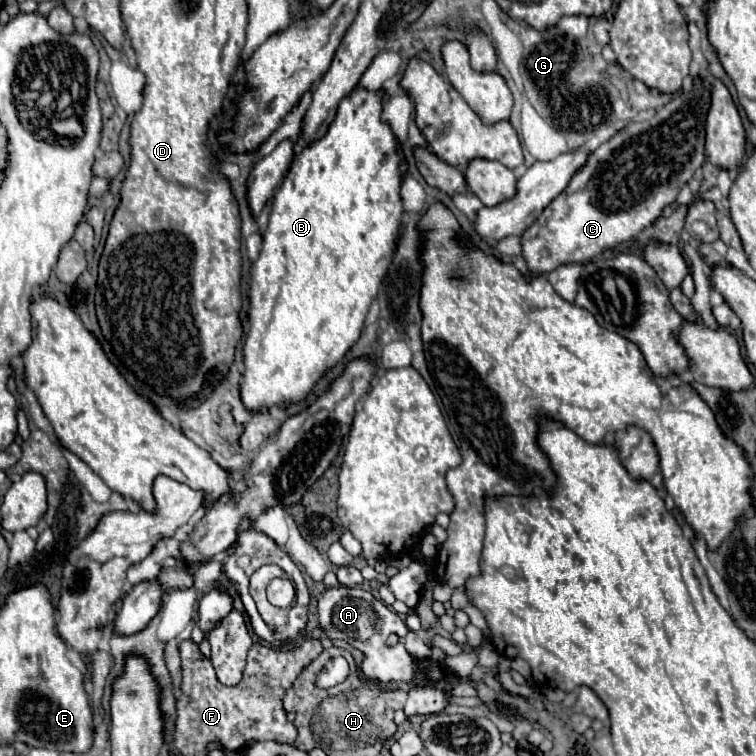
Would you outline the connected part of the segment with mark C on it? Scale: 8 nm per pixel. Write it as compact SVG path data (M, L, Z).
M696 78L694 88L688 94L678 94L670 100L652 120L630 122L624 130L612 136L606 144L596 148L588 158L586 166L578 170L568 188L554 198L540 218L524 230L520 236L522 258L530 270L530 274L548 276L562 264L586 264L596 258L604 248L614 248L630 238L634 238L640 230L652 226L666 206L670 206L680 188L694 176L694 172L706 160L704 156L704 136L706 136L706 114L710 110L710 94L712 84L706 78Z

